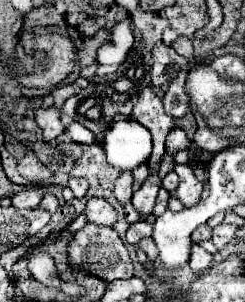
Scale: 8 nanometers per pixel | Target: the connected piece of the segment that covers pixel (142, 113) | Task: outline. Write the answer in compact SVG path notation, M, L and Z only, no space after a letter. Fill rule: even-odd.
M151 87L143 89L135 107L133 107L133 119L139 121L149 133L153 135L153 153L147 161L153 175L157 175L159 161L165 153L165 137L173 129L173 117L169 117L161 105L161 99L151 91Z

